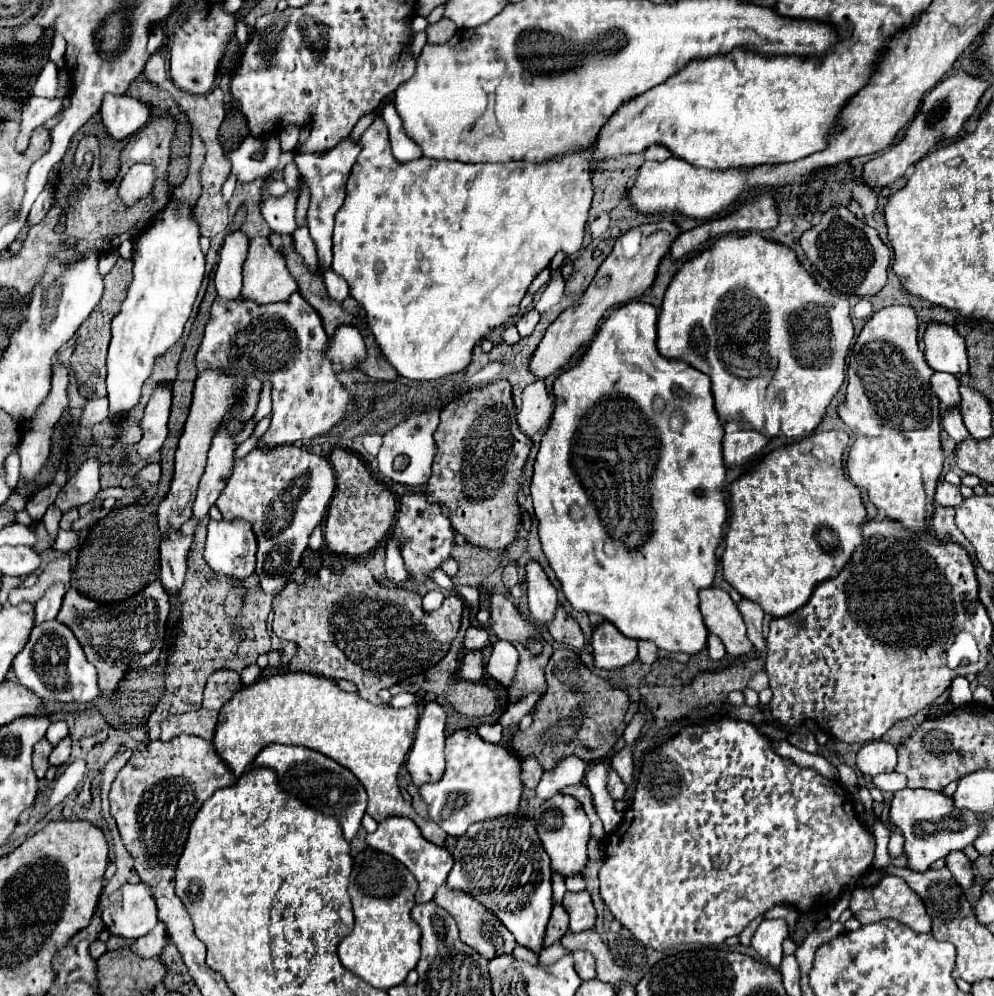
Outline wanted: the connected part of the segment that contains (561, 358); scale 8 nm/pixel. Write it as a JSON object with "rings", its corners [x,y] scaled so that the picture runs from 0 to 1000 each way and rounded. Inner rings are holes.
{"rings":[[[655,223],[655,225],[647,225],[643,229],[635,229],[633,233],[643,231],[645,233],[645,247],[641,253],[633,253],[627,249],[625,239],[619,243],[615,255],[609,259],[609,263],[603,267],[599,279],[595,281],[593,289],[589,291],[589,295],[578,303],[578,307],[572,307],[570,311],[564,313],[564,317],[550,329],[544,345],[540,347],[534,363],[532,363],[532,373],[544,382],[556,378],[558,373],[562,373],[572,359],[582,351],[582,347],[587,343],[595,343],[599,333],[601,333],[601,325],[605,323],[605,319],[611,315],[611,311],[629,305],[633,301],[641,301],[643,297],[647,297],[647,293],[657,285],[659,275],[661,275],[661,267],[667,259],[667,255],[673,251],[675,243],[681,239],[683,231],[671,223]]]}

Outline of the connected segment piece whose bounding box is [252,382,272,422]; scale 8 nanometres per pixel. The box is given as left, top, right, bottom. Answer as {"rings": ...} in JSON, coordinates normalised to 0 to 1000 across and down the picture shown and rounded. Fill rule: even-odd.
{"rings":[[[267,384],[264,388],[262,395],[262,402],[260,405],[259,415],[254,420],[255,423],[261,424],[267,418],[269,418],[274,412],[273,402],[273,385]]]}

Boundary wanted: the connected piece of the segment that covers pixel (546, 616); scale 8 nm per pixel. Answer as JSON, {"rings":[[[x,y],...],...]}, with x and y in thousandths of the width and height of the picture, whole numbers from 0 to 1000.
{"rings":[[[532,564],[530,572],[530,600],[532,600],[532,618],[538,627],[548,629],[556,622],[560,610],[560,594],[550,582],[546,570],[540,564]]]}

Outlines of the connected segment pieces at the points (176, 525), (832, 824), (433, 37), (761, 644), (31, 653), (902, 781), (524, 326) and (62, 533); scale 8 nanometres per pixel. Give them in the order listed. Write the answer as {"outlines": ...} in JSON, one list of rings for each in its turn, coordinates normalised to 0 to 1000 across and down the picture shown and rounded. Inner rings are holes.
{"outlines":[[[[210,371],[202,376],[196,384],[192,414],[186,424],[184,436],[180,440],[180,450],[176,454],[176,476],[174,476],[172,492],[158,508],[158,524],[160,524],[160,532],[164,540],[170,536],[170,532],[180,532],[190,522],[190,516],[194,514],[194,500],[198,496],[198,486],[206,470],[206,456],[212,448],[214,432],[220,428],[226,412],[234,406],[234,390],[240,380],[242,380],[242,373],[238,373],[236,378],[222,378]]],[[[733,717],[725,719],[713,729],[689,729],[683,737],[669,743],[665,749],[655,753],[645,767],[641,779],[641,791],[637,807],[629,813],[625,827],[611,841],[609,865],[603,873],[605,902],[619,920],[647,950],[657,954],[671,954],[681,948],[727,948],[729,942],[741,940],[758,922],[770,918],[780,910],[796,910],[804,916],[814,916],[816,908],[826,902],[838,902],[846,898],[854,888],[862,888],[872,873],[876,871],[880,859],[880,841],[864,825],[860,807],[854,793],[850,793],[842,783],[832,783],[818,771],[804,771],[798,763],[784,759],[778,753],[778,743],[764,735],[756,725],[735,721]]],[[[444,18],[442,22],[438,22],[438,24],[432,24],[430,26],[430,38],[432,38],[432,42],[448,42],[448,40],[452,40],[456,34],[458,34],[458,30],[460,30],[460,26],[452,20],[452,18]]],[[[745,602],[745,606],[741,606],[741,610],[749,620],[754,643],[770,659],[772,657],[772,647],[770,647],[770,641],[768,641],[768,618],[770,618],[768,612],[762,610],[760,604],[756,604],[756,602]]],[[[49,622],[31,633],[29,645],[13,663],[13,675],[17,671],[17,683],[25,691],[33,693],[43,703],[55,705],[92,705],[100,699],[98,691],[98,675],[88,665],[86,655],[73,635],[57,624]]],[[[894,775],[894,777],[884,777],[878,781],[878,787],[888,793],[888,795],[902,795],[904,791],[912,791],[912,781],[908,777],[902,775]]],[[[532,311],[530,315],[526,315],[522,321],[520,321],[520,331],[524,337],[532,337],[538,329],[538,325],[542,323],[542,313],[540,311]]],[[[59,532],[59,538],[55,542],[55,552],[69,554],[79,548],[79,542],[81,542],[81,538],[77,532]]]]}

